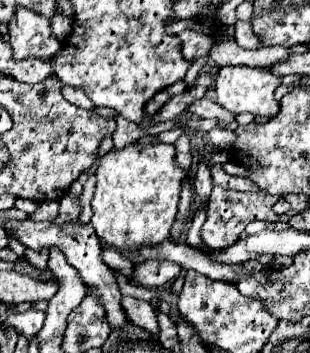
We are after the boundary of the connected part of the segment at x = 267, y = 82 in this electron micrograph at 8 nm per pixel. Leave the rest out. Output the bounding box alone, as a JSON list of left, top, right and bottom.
[216,65,280,117]

